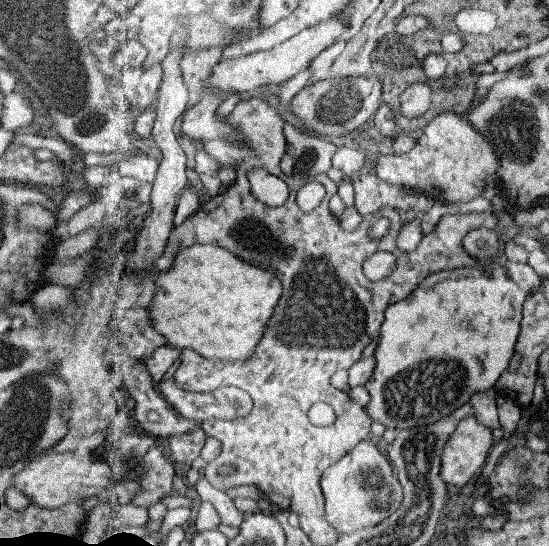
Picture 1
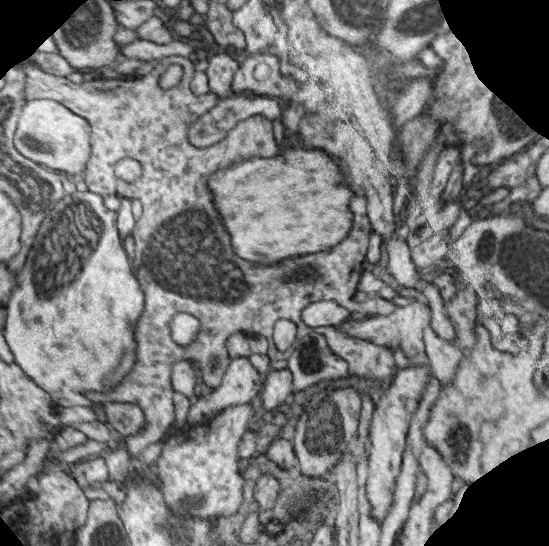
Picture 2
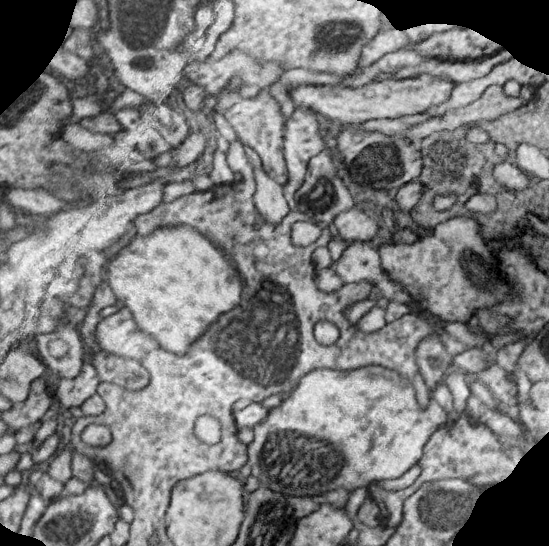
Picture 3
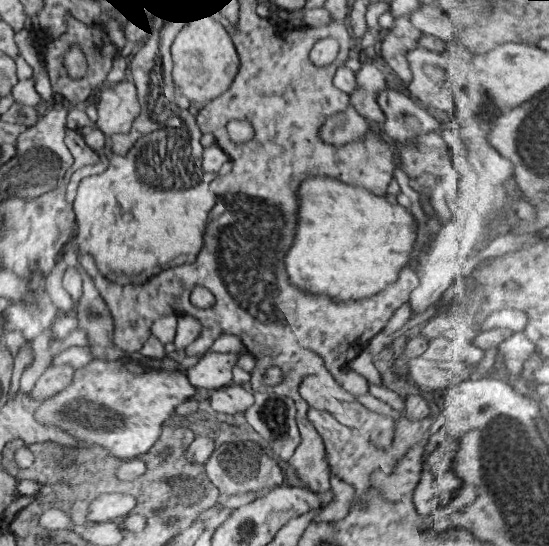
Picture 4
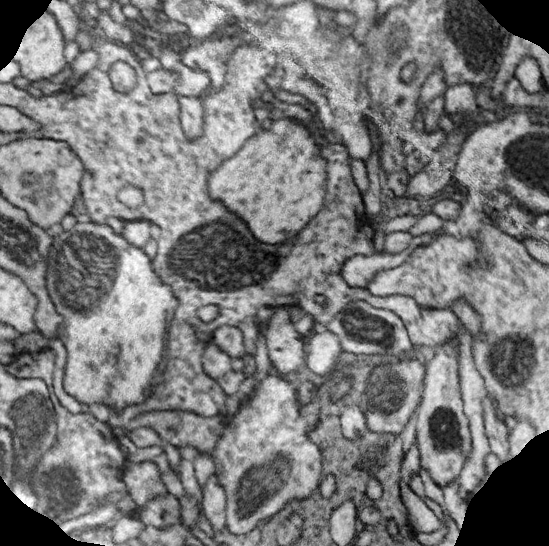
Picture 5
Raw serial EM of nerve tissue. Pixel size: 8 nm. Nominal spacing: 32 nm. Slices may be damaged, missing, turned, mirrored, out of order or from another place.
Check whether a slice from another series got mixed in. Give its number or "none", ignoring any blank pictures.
none

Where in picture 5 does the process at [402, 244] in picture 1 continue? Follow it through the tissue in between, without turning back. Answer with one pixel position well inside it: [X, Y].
[215, 362]

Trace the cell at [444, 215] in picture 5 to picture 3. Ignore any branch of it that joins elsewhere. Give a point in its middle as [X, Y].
[195, 96]

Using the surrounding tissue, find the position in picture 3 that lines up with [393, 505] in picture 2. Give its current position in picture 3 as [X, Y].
[424, 78]

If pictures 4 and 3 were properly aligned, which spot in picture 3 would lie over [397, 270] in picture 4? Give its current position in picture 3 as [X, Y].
[151, 239]

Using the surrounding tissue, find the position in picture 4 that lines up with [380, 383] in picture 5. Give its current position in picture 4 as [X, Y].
[241, 455]

